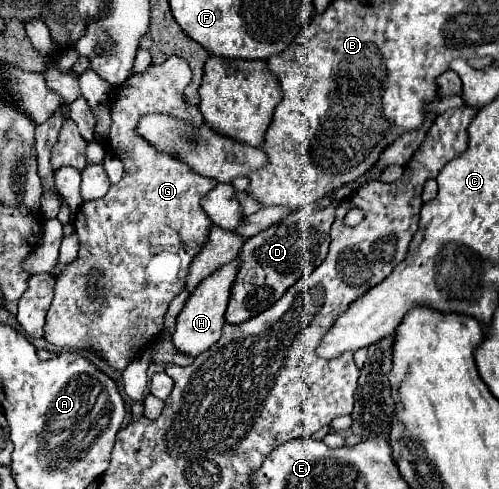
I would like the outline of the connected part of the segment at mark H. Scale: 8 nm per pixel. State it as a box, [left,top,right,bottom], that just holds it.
[172,257,240,355]

